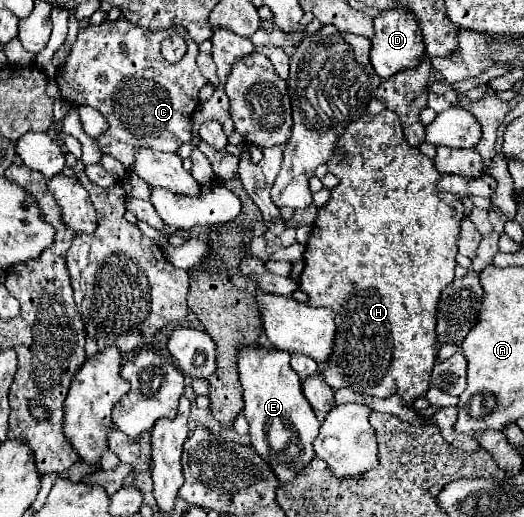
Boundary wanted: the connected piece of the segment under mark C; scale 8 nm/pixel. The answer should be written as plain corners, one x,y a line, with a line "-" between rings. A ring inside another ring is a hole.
127,19
103,21
101,25
89,25
85,29
79,29
79,35
71,45
71,55
67,63
57,71
55,79
63,99
89,105
101,115
105,115
105,119
109,121
109,133
97,137
97,143
105,155
111,155
125,167
129,167
133,165
133,151
137,149
177,151
179,145
191,141
191,115
199,105
199,89
207,83
195,63
197,53
199,45
189,37
185,27
149,31
133,25
-
169,35
181,35
187,41
189,51
179,63
167,63
161,55
161,41

